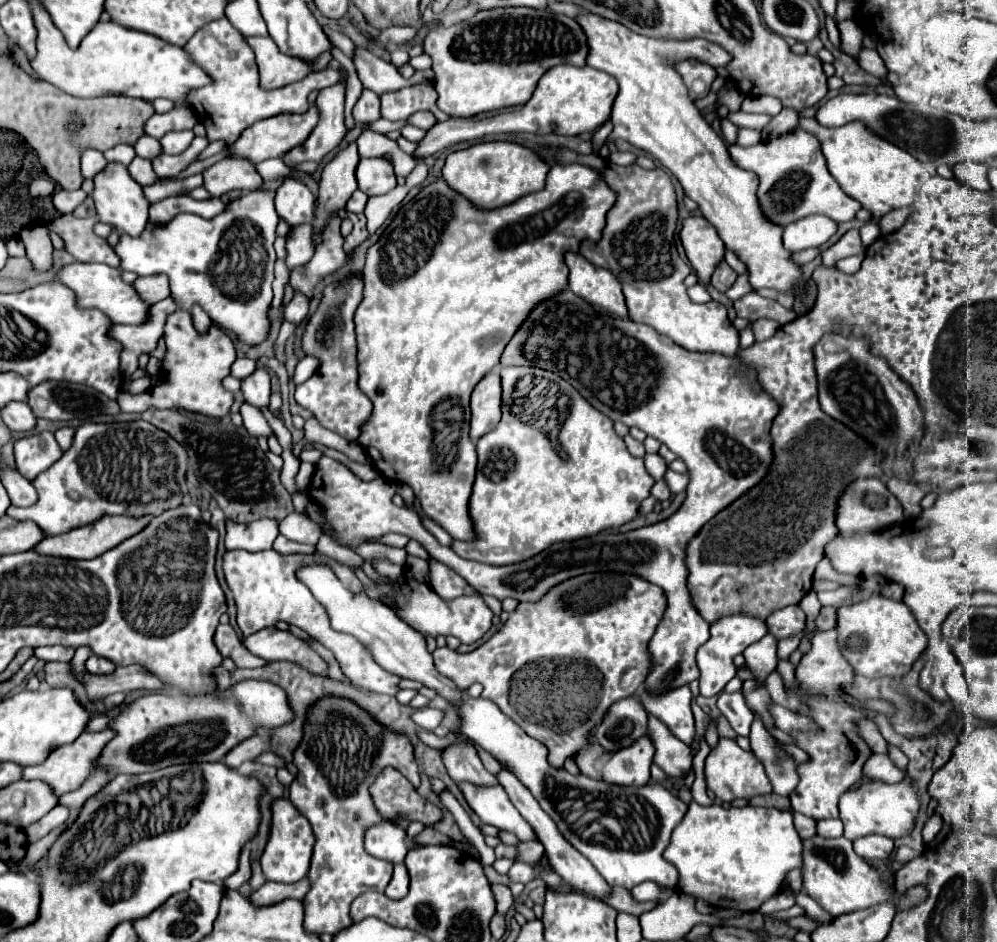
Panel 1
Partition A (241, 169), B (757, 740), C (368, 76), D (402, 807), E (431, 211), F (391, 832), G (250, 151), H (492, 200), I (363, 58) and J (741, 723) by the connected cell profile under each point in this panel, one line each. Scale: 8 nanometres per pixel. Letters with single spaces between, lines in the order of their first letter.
A
B
C I
D
E
F
G
H
J

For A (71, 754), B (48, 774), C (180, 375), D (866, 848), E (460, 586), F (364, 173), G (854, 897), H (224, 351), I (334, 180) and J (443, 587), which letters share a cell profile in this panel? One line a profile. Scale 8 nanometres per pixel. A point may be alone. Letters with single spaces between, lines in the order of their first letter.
A B
C H
D
E J
F
G
I

